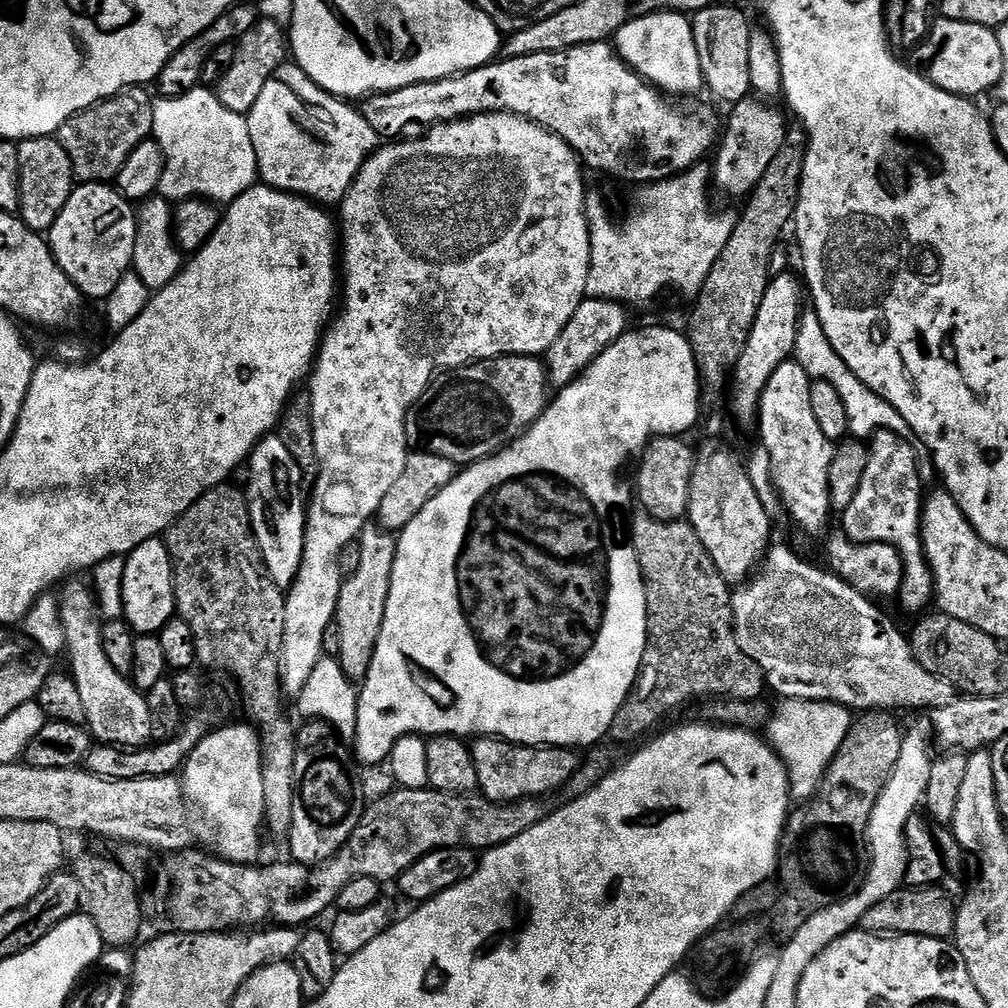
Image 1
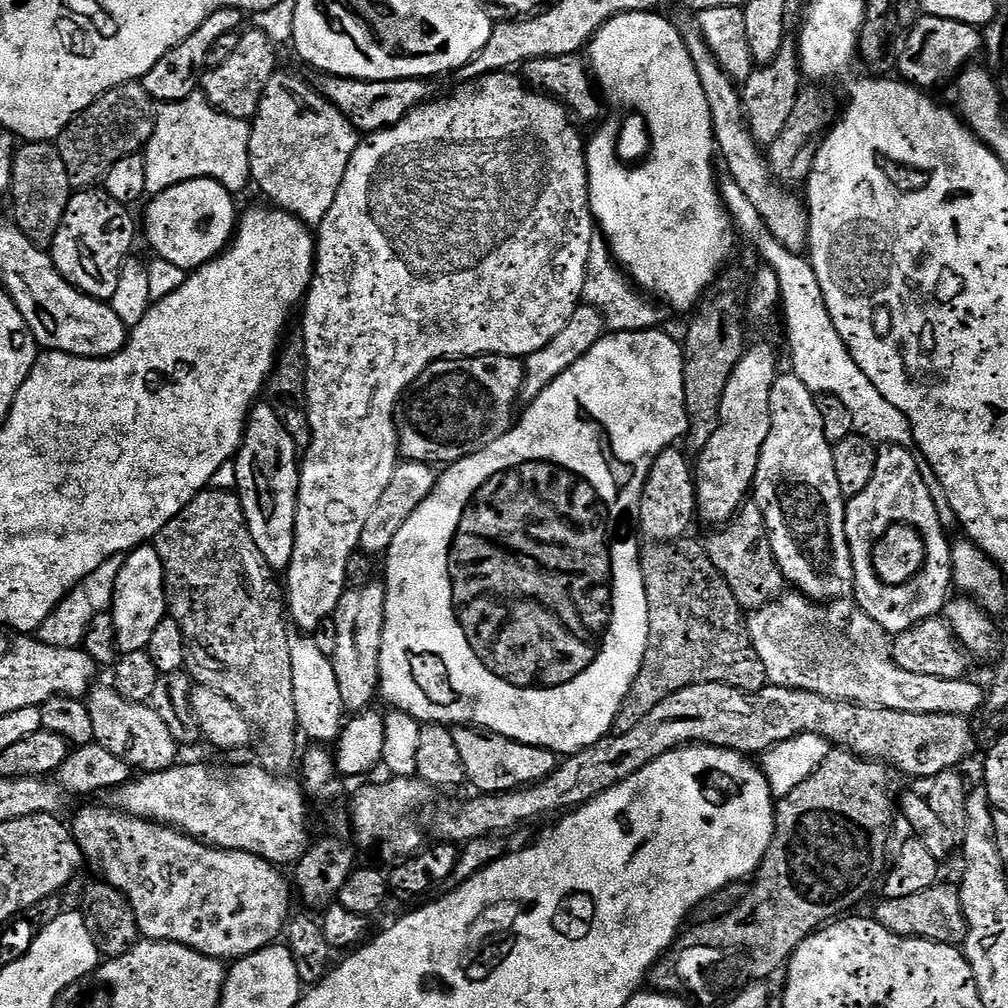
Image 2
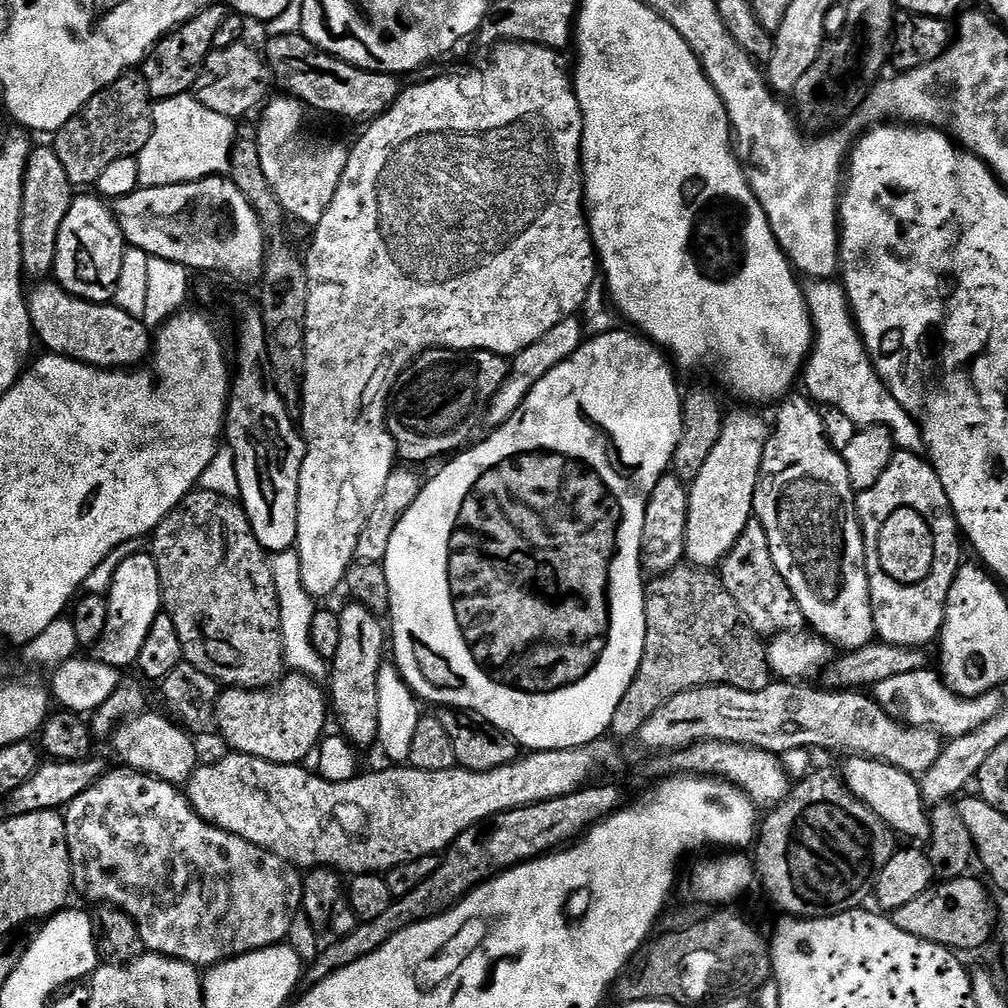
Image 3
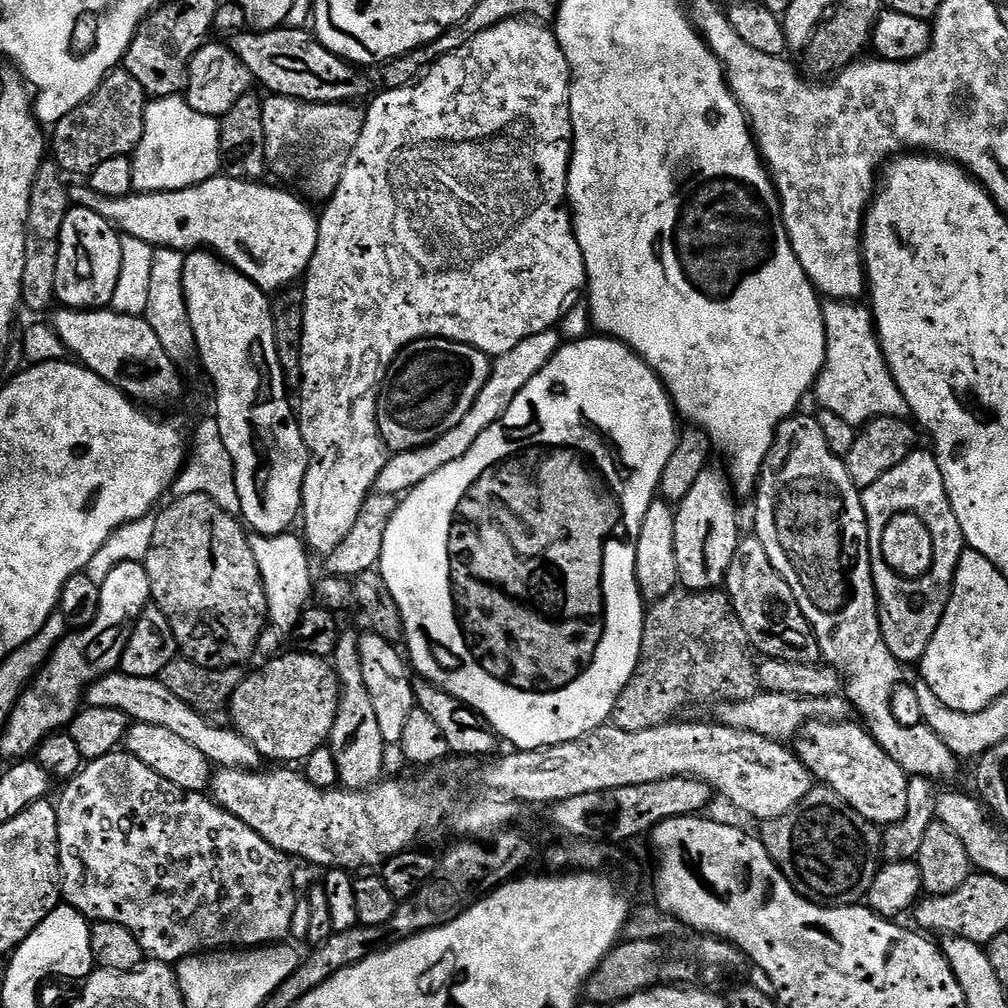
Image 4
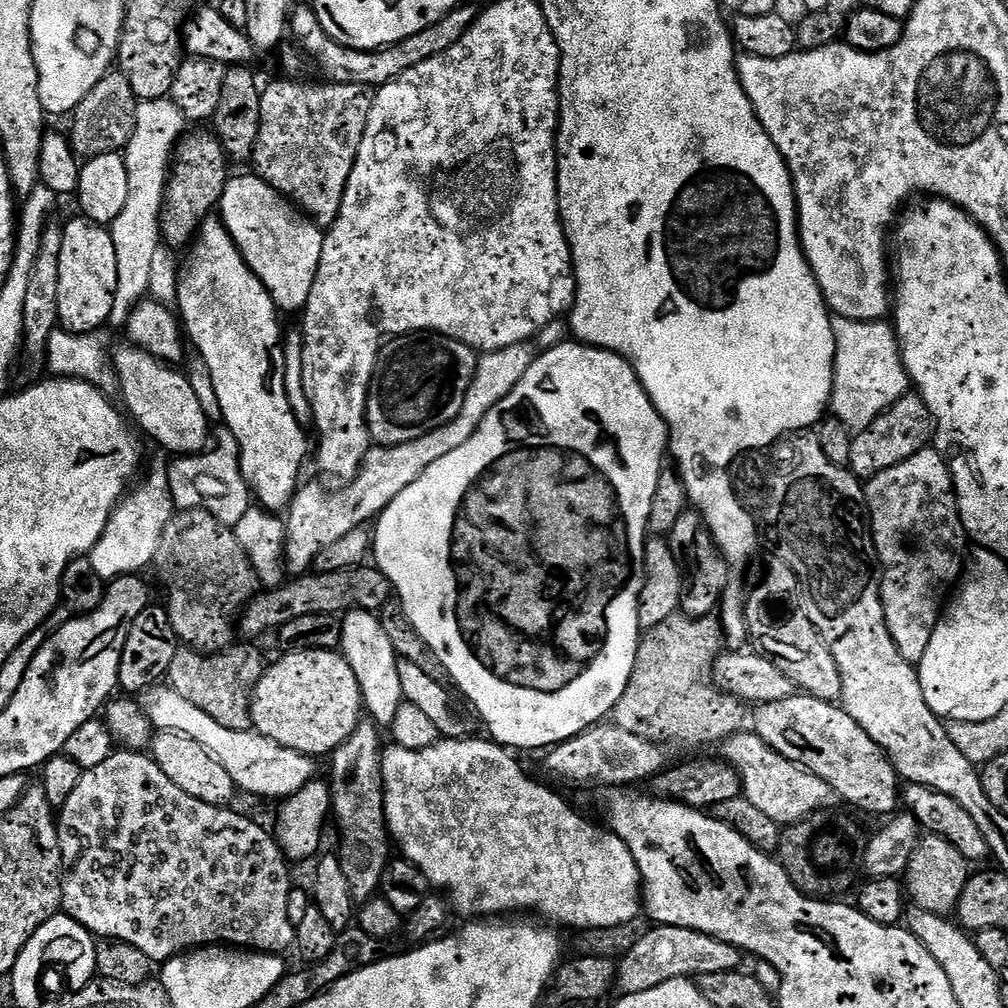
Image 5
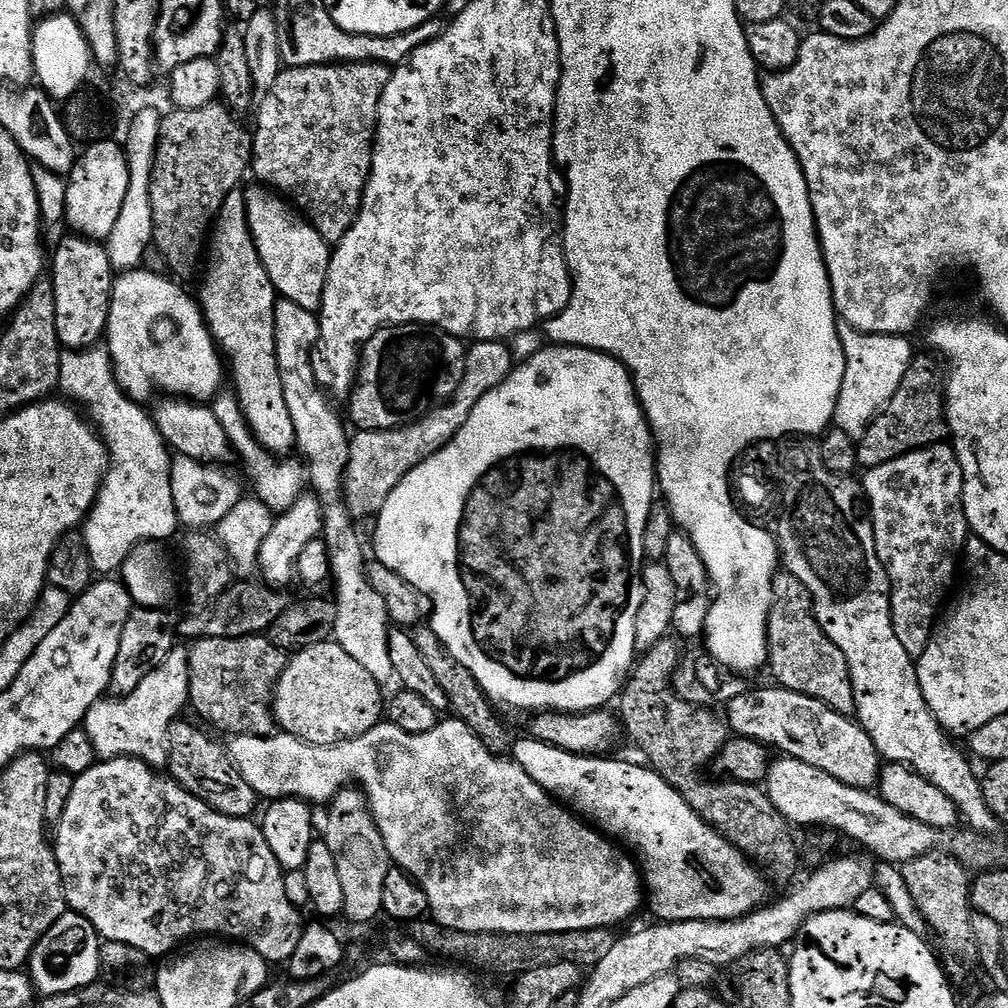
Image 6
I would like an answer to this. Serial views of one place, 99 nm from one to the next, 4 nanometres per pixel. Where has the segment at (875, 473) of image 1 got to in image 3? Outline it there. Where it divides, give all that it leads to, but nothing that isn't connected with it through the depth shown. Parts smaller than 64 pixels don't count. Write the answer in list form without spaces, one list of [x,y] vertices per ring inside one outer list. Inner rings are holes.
[[[907,450],[897,451],[890,466],[886,466],[882,478],[878,478],[878,482],[874,482],[870,490],[857,495],[856,517],[860,520],[860,529],[866,546],[866,570],[870,578],[870,602],[876,636],[883,643],[894,646],[928,646],[931,640],[933,643],[939,637],[940,631],[944,628],[950,586],[954,586],[954,578],[962,566],[962,533],[957,525],[956,516],[952,513],[950,498],[946,498],[942,478],[938,478],[934,466],[923,455]],[[903,508],[922,514],[934,538],[934,566],[930,574],[926,574],[926,578],[922,578],[922,582],[917,584],[894,582],[894,578],[890,578],[890,574],[882,570],[882,558],[878,558],[878,538],[882,534],[882,526],[886,526],[886,518],[890,518],[894,510]]]

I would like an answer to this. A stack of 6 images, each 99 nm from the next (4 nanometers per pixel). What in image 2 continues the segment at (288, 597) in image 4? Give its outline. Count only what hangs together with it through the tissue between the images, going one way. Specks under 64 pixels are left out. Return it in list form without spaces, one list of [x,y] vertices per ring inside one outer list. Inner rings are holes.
[[[298,638],[292,640],[292,669],[294,670],[294,706],[296,707],[296,723],[299,731],[304,732],[312,742],[335,742],[346,723],[346,709],[342,702],[342,693],[338,690],[338,678],[334,678],[332,657],[318,650],[315,639]]]

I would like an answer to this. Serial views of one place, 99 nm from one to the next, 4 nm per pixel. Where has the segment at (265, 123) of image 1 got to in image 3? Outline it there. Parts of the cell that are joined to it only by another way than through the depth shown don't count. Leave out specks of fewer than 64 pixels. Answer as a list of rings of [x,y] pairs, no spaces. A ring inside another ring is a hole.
[[[286,95],[277,97],[263,107],[260,122],[256,124],[256,141],[258,142],[262,174],[265,175],[270,190],[274,191],[274,196],[278,198],[285,213],[291,219],[293,217],[308,225],[308,228],[314,228],[322,220],[323,214],[326,214],[330,202],[333,201],[338,182],[341,181],[342,174],[345,172],[350,150],[346,144],[344,146],[340,142],[308,134],[304,122],[304,115],[306,115],[304,105],[295,97]]]

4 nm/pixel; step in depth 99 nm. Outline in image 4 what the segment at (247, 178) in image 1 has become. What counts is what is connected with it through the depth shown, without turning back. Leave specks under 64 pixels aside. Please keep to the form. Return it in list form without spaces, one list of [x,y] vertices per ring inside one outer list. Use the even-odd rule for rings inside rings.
[[[177,94],[174,96],[161,96],[153,99],[149,103],[146,110],[146,118],[144,119],[144,133],[142,134],[142,142],[136,148],[132,161],[132,186],[137,193],[152,193],[152,192],[170,192],[182,191],[183,188],[189,188],[192,185],[200,184],[204,180],[215,177],[221,171],[220,166],[220,121],[215,116],[207,116],[206,114],[198,114],[198,110],[194,110],[194,106],[190,106],[184,100],[183,95]]]

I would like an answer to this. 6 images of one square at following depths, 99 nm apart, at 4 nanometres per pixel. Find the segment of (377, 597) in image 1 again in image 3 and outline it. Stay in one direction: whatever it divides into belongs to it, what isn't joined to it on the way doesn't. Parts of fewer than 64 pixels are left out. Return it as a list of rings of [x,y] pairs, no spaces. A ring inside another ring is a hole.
[[[350,602],[339,609],[342,635],[338,654],[330,662],[330,704],[334,716],[340,719],[339,731],[345,740],[357,749],[376,744],[378,734],[378,674],[386,662],[386,628],[381,617],[366,606]]]

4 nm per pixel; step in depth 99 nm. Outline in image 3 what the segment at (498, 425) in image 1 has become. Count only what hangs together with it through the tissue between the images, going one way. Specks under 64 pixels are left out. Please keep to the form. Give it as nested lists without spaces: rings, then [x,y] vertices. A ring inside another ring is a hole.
[[[432,348],[428,352],[423,352],[422,355],[417,356],[411,364],[405,368],[404,372],[396,380],[395,386],[392,387],[392,394],[388,398],[388,411],[386,419],[388,422],[388,429],[396,443],[396,455],[401,461],[412,462],[408,460],[436,460],[439,456],[447,457],[449,454],[455,454],[471,445],[473,443],[476,431],[479,430],[480,424],[485,423],[488,415],[488,407],[494,398],[494,394],[502,386],[502,382],[506,380],[510,371],[510,364],[505,357],[494,354],[493,352],[455,352],[449,348]]]

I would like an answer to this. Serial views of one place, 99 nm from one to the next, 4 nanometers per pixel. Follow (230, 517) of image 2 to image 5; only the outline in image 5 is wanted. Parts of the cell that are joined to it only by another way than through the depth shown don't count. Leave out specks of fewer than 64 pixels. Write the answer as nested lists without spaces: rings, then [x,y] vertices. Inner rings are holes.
[[[204,509],[177,511],[162,533],[162,542],[158,542],[155,568],[165,590],[168,591],[166,607],[170,622],[176,631],[177,641],[205,654],[223,652],[224,649],[231,648],[238,636],[238,628],[234,621],[258,592],[256,571],[246,550],[242,550],[235,531]]]

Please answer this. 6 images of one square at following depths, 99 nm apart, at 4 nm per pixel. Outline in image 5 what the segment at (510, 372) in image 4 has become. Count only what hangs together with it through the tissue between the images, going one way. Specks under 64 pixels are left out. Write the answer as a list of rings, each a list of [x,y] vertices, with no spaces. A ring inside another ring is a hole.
[[[531,343],[506,346],[502,350],[485,352],[477,359],[476,377],[470,382],[470,390],[466,390],[466,402],[462,402],[462,410],[458,415],[446,422],[446,426],[438,426],[438,430],[430,430],[430,434],[422,434],[422,438],[414,438],[414,442],[402,442],[402,446],[369,447],[364,456],[358,474],[353,480],[343,485],[341,492],[328,492],[320,484],[308,484],[297,487],[296,495],[292,497],[292,503],[286,509],[286,538],[284,539],[284,563],[289,577],[295,578],[313,571],[318,554],[350,534],[350,530],[363,528],[369,522],[375,521],[380,513],[411,486],[418,482],[434,462],[446,458],[463,446],[472,437],[474,430],[482,426],[482,418],[522,382],[522,374],[530,370],[534,359],[534,348]]]

